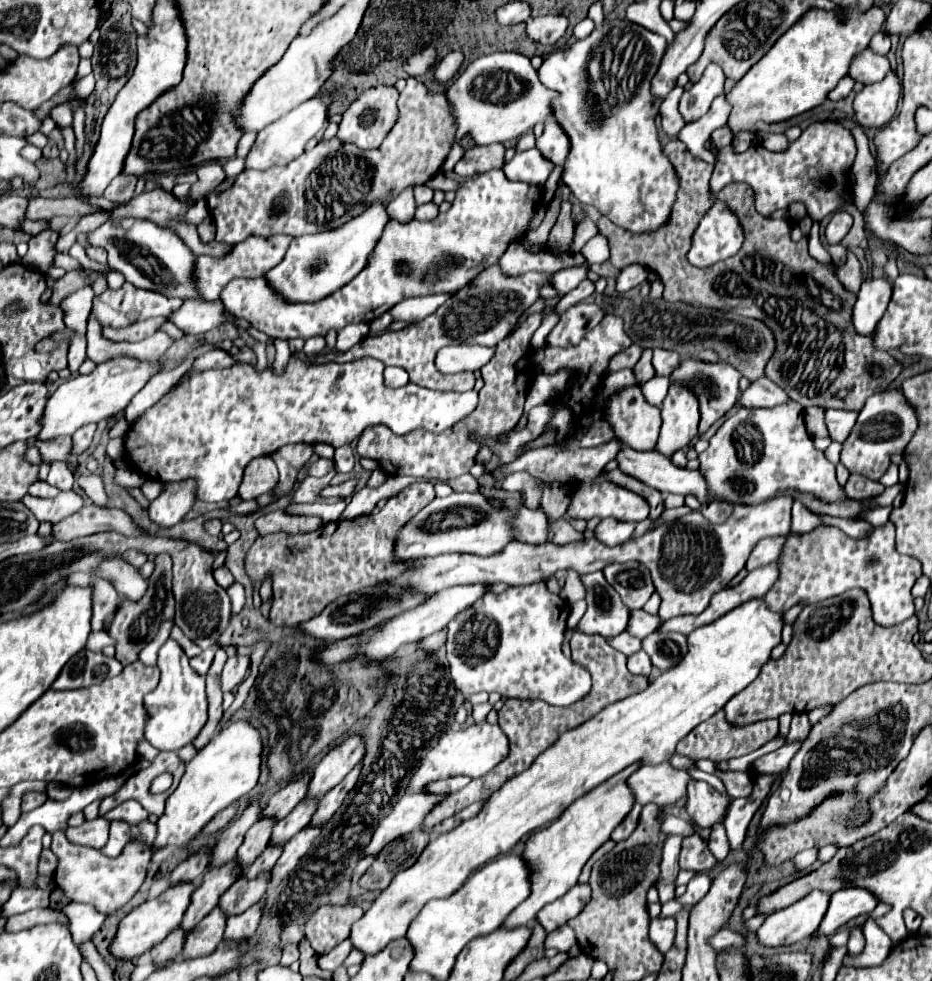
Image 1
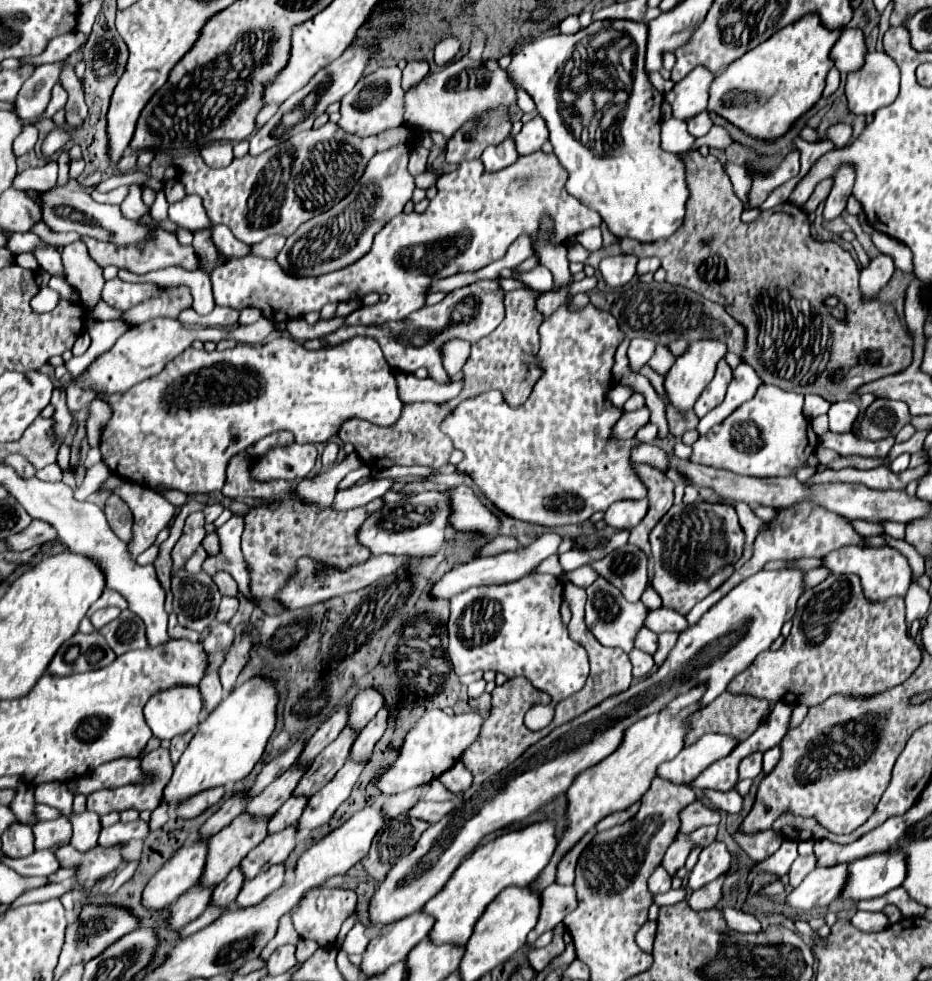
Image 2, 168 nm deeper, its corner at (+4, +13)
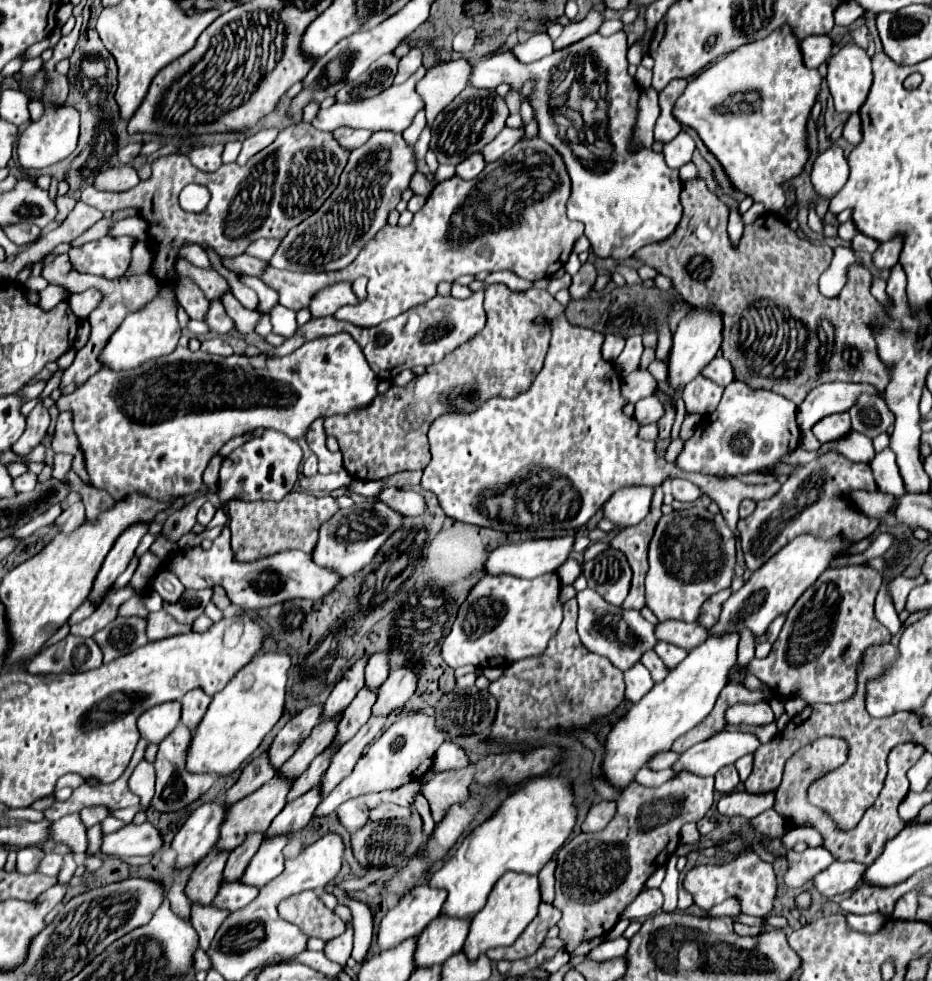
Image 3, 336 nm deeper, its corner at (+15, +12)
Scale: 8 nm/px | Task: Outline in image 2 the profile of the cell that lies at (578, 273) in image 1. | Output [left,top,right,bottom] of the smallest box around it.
[512,265,553,291]

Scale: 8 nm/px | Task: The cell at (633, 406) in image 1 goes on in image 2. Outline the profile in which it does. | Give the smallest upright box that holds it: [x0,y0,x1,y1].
[635,423,657,443]

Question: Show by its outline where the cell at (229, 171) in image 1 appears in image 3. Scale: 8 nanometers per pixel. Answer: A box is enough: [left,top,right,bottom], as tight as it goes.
[222,140,240,162]

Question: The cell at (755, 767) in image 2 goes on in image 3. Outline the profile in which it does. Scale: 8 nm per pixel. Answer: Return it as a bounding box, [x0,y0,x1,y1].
[716,766,740,792]

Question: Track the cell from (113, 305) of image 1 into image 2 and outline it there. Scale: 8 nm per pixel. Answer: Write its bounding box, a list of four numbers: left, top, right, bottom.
[103,277,161,311]

